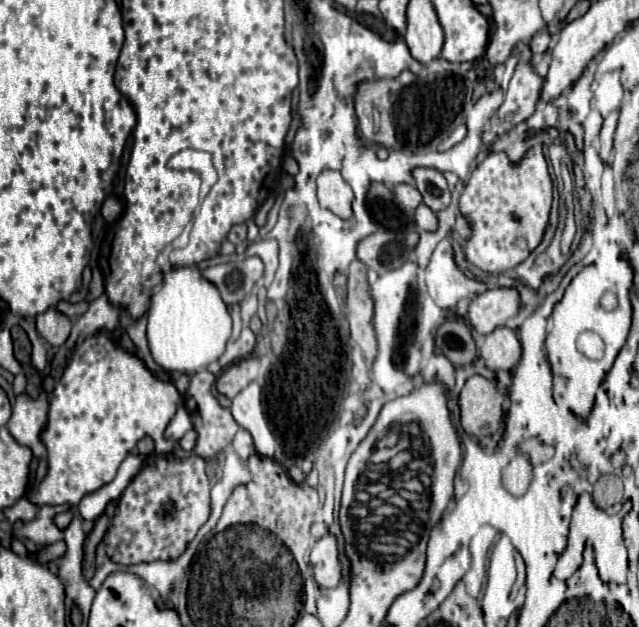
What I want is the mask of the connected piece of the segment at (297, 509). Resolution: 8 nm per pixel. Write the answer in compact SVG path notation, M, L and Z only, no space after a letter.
M256 453L256 455L248 457L246 465L252 473L252 479L246 485L240 485L232 491L230 499L224 505L216 531L224 531L226 527L236 525L236 523L256 523L256 525L268 529L270 533L278 535L286 543L286 547L292 551L300 569L306 569L308 567L308 549L310 549L310 543L306 543L306 539L310 537L310 525L314 523L314 515L320 509L320 499L318 499L316 489L312 489L304 483L294 483L290 479L288 471L270 457L260 457Z

